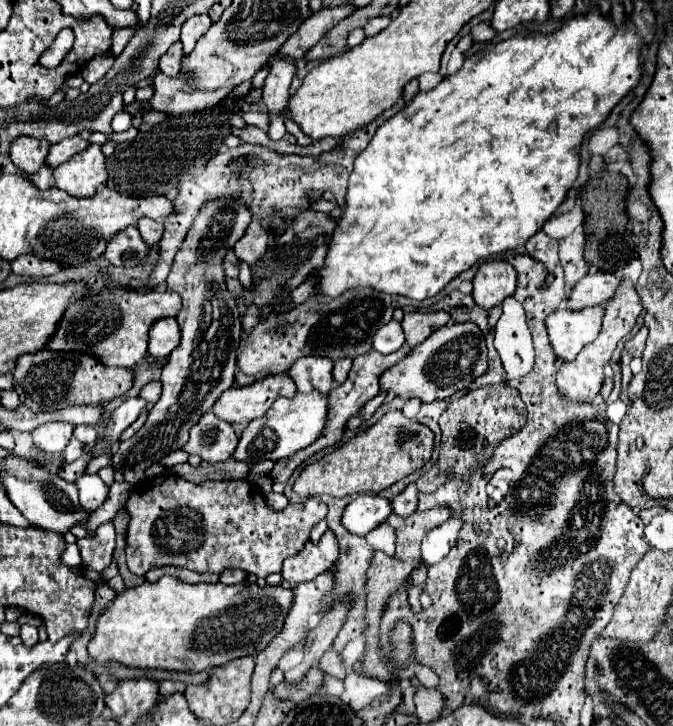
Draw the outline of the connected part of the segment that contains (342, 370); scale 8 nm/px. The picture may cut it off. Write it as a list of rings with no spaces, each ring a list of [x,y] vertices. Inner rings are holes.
[[[340,358],[340,360],[334,362],[334,380],[336,380],[338,384],[344,382],[344,378],[348,376],[350,366],[352,366],[352,358]]]

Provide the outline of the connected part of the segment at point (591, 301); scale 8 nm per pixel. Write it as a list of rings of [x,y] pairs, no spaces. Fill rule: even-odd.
[[[594,272],[584,276],[574,288],[572,296],[568,298],[570,310],[582,310],[588,306],[604,306],[608,298],[616,292],[616,286],[620,286],[620,278],[616,278],[610,272]]]

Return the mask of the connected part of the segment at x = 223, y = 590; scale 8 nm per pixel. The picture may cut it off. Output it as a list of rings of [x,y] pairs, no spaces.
[[[164,574],[156,582],[144,582],[136,588],[120,592],[106,612],[98,618],[94,638],[88,644],[88,652],[98,662],[120,662],[132,668],[162,668],[180,672],[202,672],[222,666],[232,658],[256,656],[266,650],[268,642],[280,634],[284,618],[292,606],[292,588],[282,586],[258,586],[250,582],[226,586],[216,584],[186,584],[178,578]]]

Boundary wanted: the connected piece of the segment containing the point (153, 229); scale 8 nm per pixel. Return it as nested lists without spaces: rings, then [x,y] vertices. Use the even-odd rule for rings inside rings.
[[[142,218],[142,220],[138,222],[138,230],[140,230],[144,242],[146,242],[150,248],[154,248],[154,246],[160,242],[162,234],[164,234],[164,226],[162,226],[162,222],[148,220],[148,218]]]

